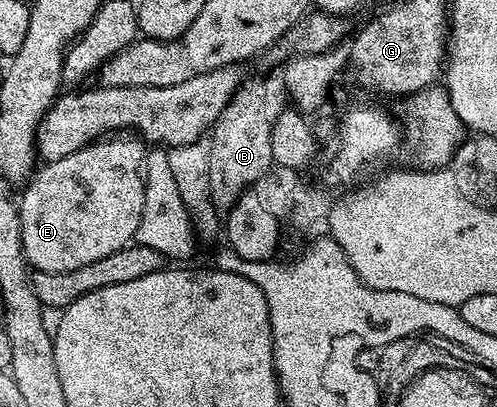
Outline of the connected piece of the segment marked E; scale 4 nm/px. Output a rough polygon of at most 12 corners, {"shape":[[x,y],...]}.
{"shape":[[109,135],[42,164],[25,260],[75,271],[134,240],[146,146]]}

